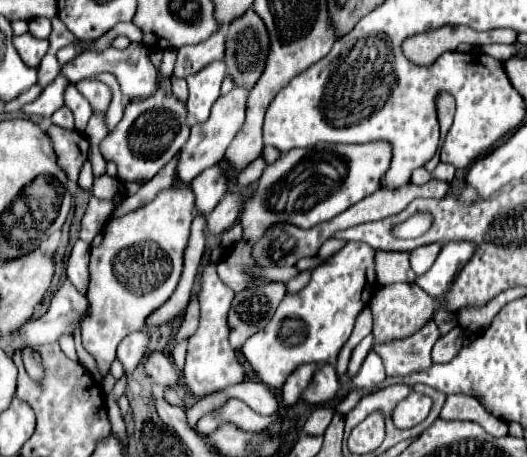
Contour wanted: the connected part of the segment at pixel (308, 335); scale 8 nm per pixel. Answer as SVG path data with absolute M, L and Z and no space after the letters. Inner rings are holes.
M349 242L339 254L335 254L331 260L327 260L325 266L315 268L311 272L311 280L307 286L311 286L311 298L303 298L303 290L293 296L285 296L279 304L275 316L267 324L265 330L257 332L243 348L243 356L251 364L251 368L259 374L263 384L271 388L281 388L287 380L287 376L301 364L335 364L339 350L349 340L353 332L353 324L357 314L369 304L369 298L373 294L375 284L375 262L373 262L375 250L363 242Z

